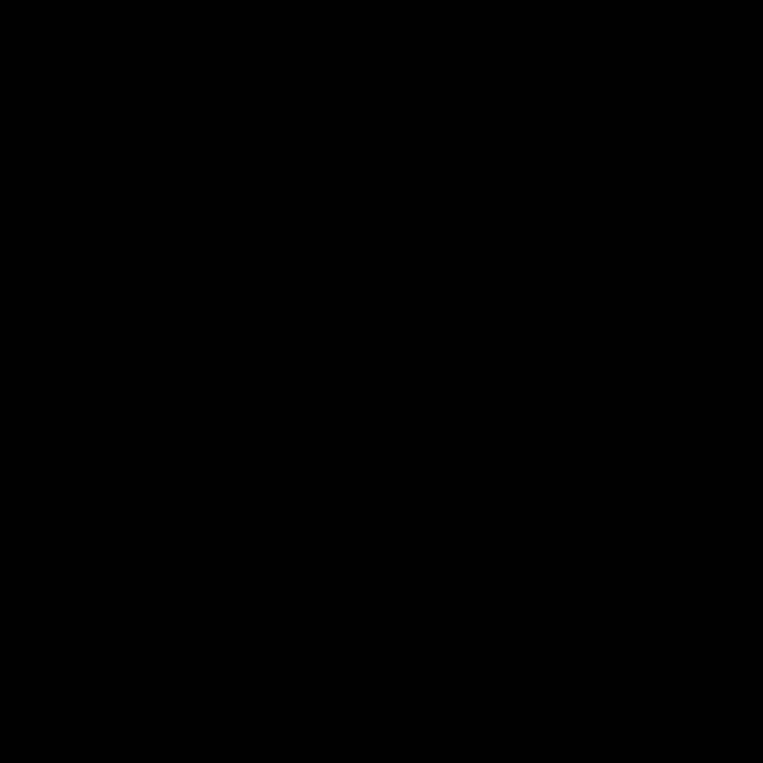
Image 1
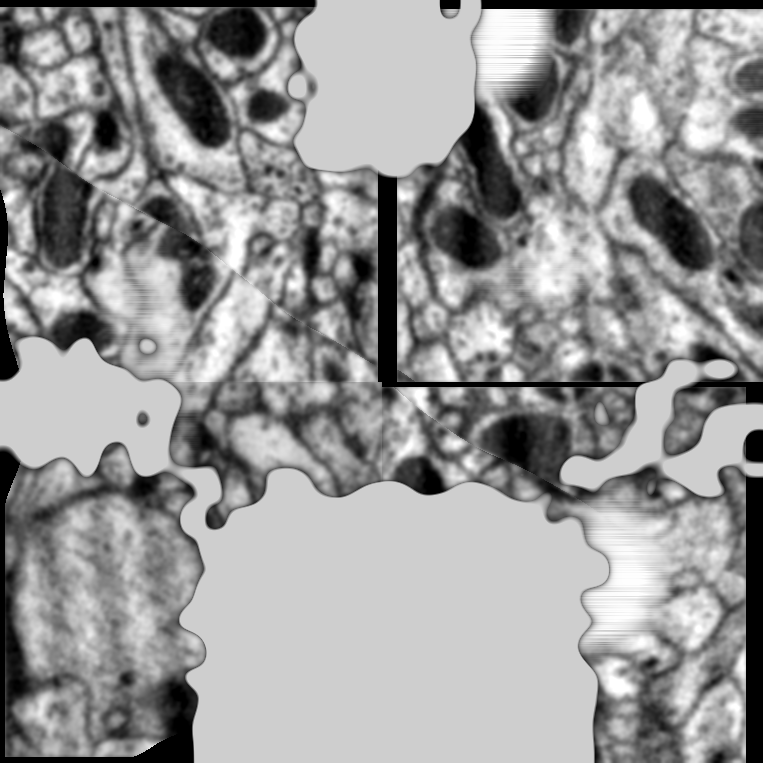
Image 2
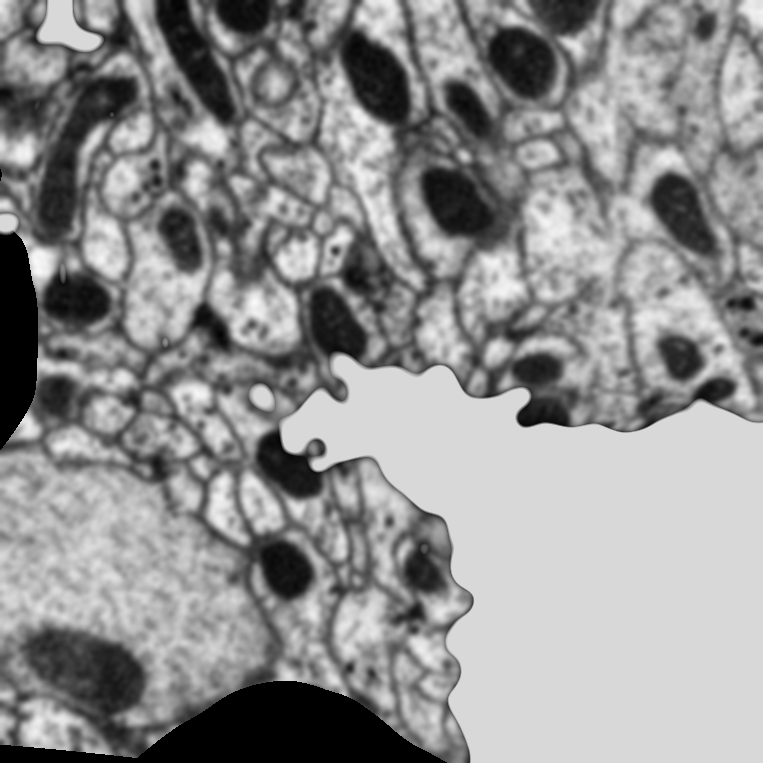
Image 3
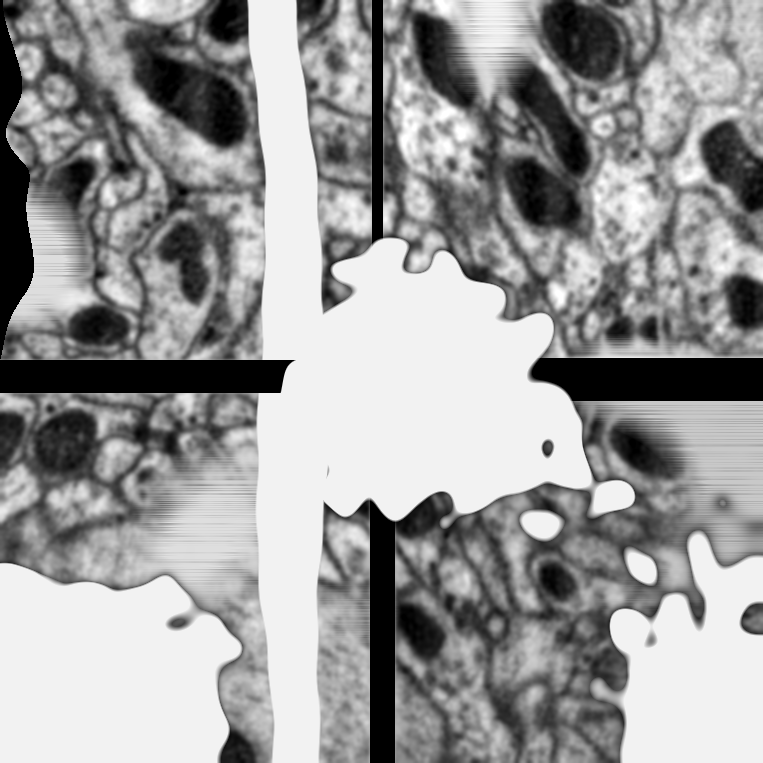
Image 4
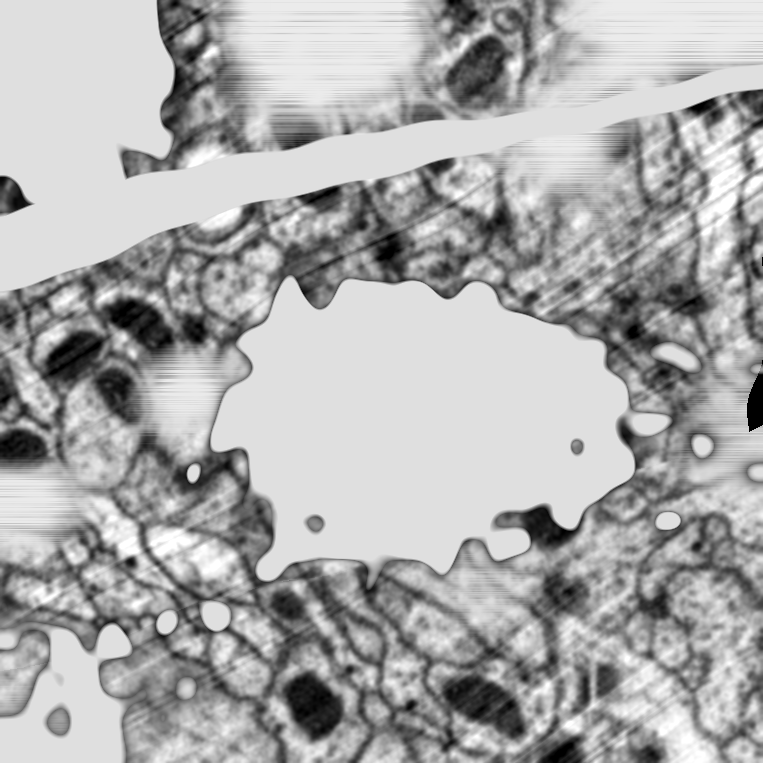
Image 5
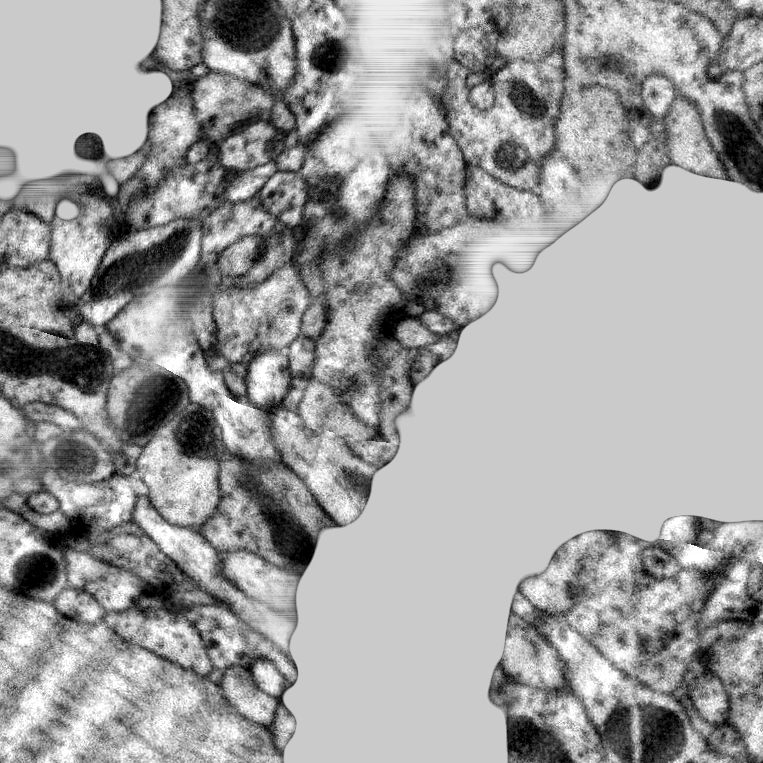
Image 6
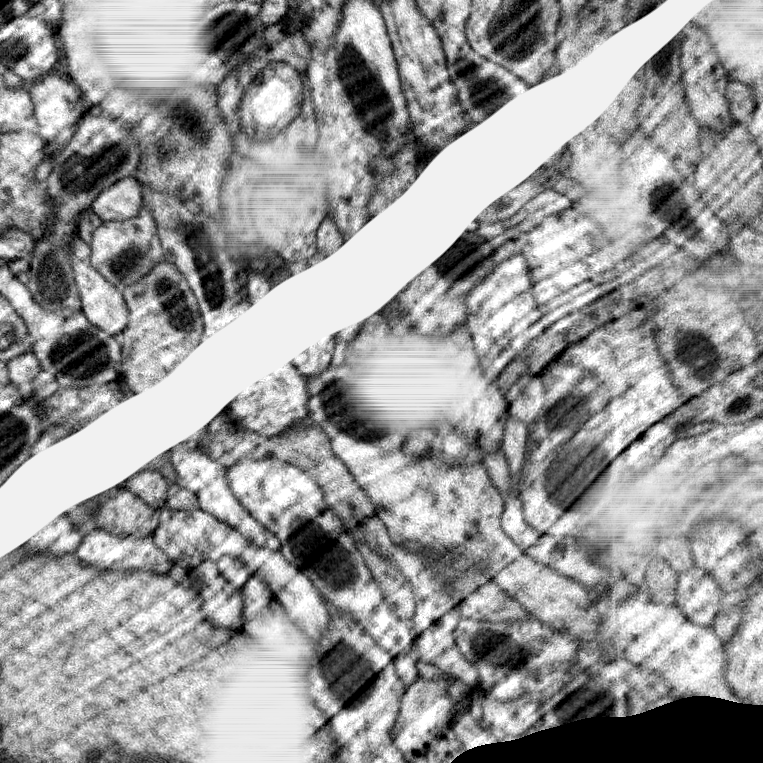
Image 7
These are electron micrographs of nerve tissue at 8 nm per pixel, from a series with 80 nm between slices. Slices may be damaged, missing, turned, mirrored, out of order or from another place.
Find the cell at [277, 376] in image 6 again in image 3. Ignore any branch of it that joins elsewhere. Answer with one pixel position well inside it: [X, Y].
[296, 263]

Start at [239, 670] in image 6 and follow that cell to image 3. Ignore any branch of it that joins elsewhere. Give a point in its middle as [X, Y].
[187, 495]

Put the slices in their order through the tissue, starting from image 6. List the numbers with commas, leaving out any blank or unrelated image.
6, 5, 7, 3, 4, 2

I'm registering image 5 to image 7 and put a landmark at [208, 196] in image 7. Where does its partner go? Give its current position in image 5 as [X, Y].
[160, 283]

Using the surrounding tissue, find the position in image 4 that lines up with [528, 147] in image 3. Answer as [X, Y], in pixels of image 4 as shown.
[591, 120]

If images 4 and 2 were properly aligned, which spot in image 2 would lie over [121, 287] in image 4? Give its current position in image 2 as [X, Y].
[111, 287]

